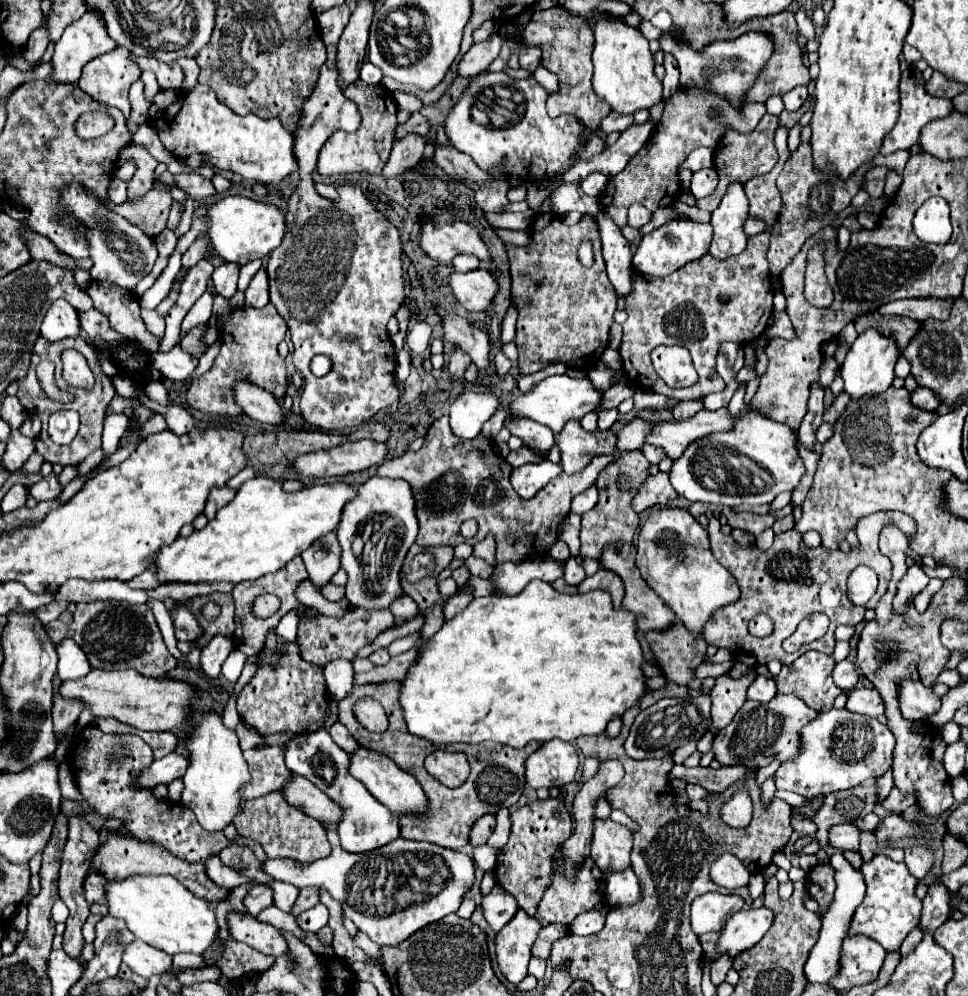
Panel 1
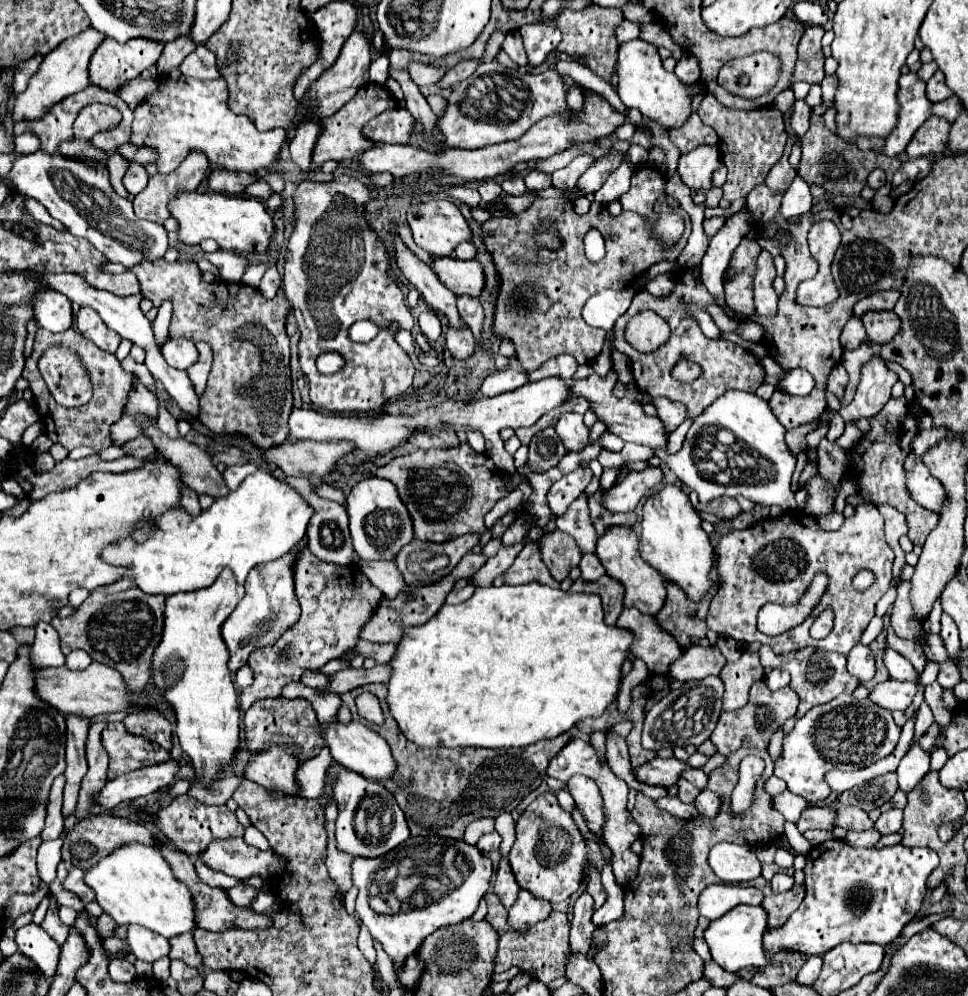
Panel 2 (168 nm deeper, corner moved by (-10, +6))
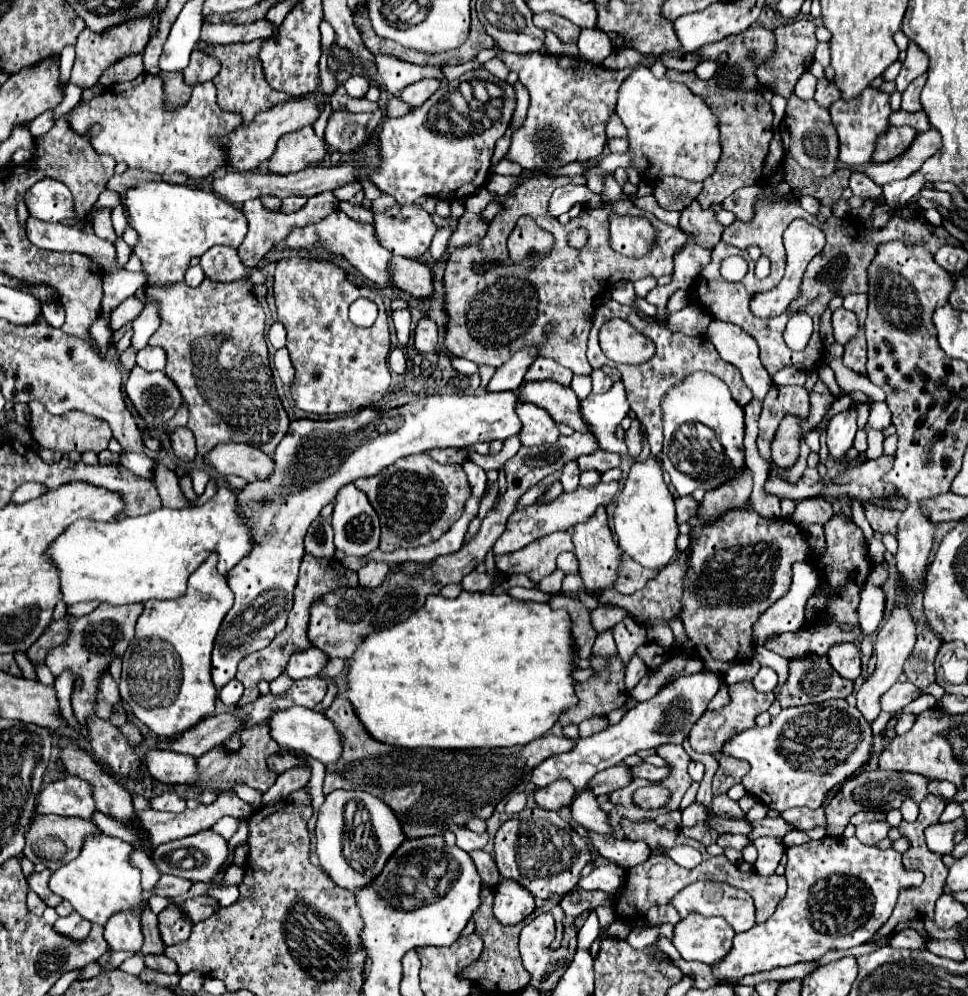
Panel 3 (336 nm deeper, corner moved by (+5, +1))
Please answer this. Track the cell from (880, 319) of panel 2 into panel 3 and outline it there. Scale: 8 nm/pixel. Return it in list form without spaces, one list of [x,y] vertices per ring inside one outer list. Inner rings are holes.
[[[844,308],[832,314],[832,326],[834,326],[834,338],[838,344],[846,344],[850,338],[854,338],[860,332],[860,322],[856,314]]]

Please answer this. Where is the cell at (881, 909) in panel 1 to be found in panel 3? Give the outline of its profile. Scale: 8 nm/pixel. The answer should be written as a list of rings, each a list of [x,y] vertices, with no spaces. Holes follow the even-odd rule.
[[[824,836],[822,840],[810,840],[802,846],[792,846],[786,850],[788,864],[786,864],[786,878],[788,878],[788,892],[778,904],[776,912],[760,926],[744,934],[734,936],[734,946],[726,958],[714,964],[714,976],[732,980],[760,970],[772,970],[778,966],[790,966],[798,962],[818,960],[822,954],[830,950],[848,950],[852,946],[864,944],[874,938],[890,918],[898,894],[902,888],[918,886],[924,880],[924,874],[918,870],[908,870],[902,864],[902,854],[888,848],[880,850],[874,846],[864,846],[858,838],[830,838]]]

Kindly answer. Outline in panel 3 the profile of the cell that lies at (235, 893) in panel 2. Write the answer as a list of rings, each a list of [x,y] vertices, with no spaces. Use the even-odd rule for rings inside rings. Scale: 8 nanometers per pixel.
[[[194,896],[194,898],[188,898],[184,904],[182,904],[182,910],[186,916],[190,916],[192,922],[200,922],[200,920],[206,920],[214,914],[214,910],[218,910],[220,904],[214,902],[212,896]]]

